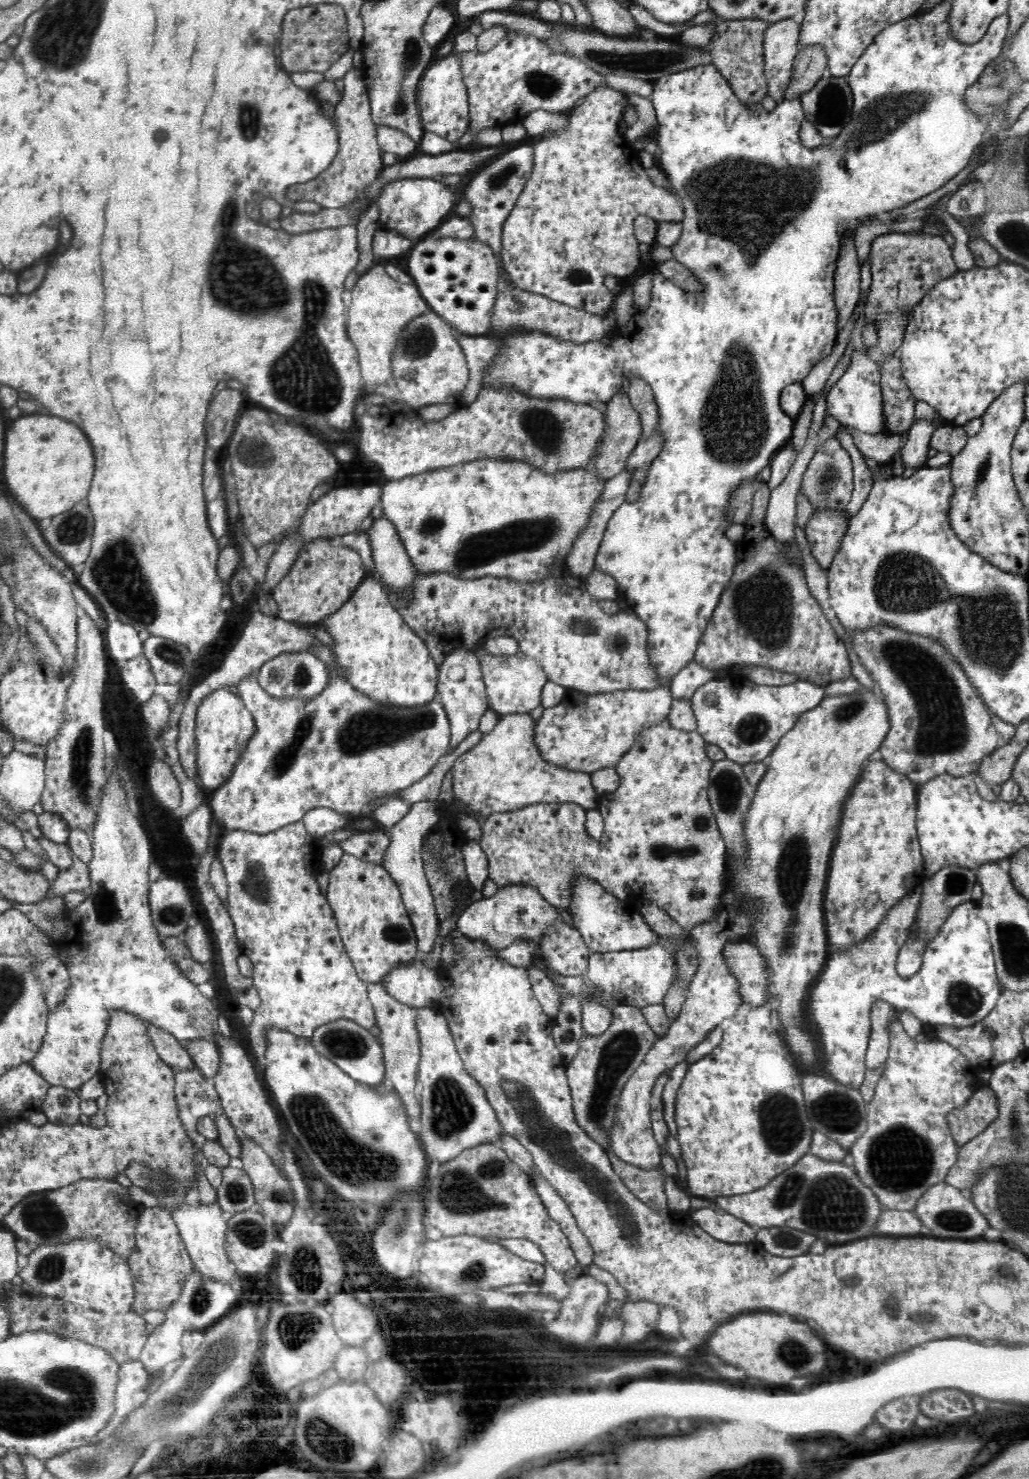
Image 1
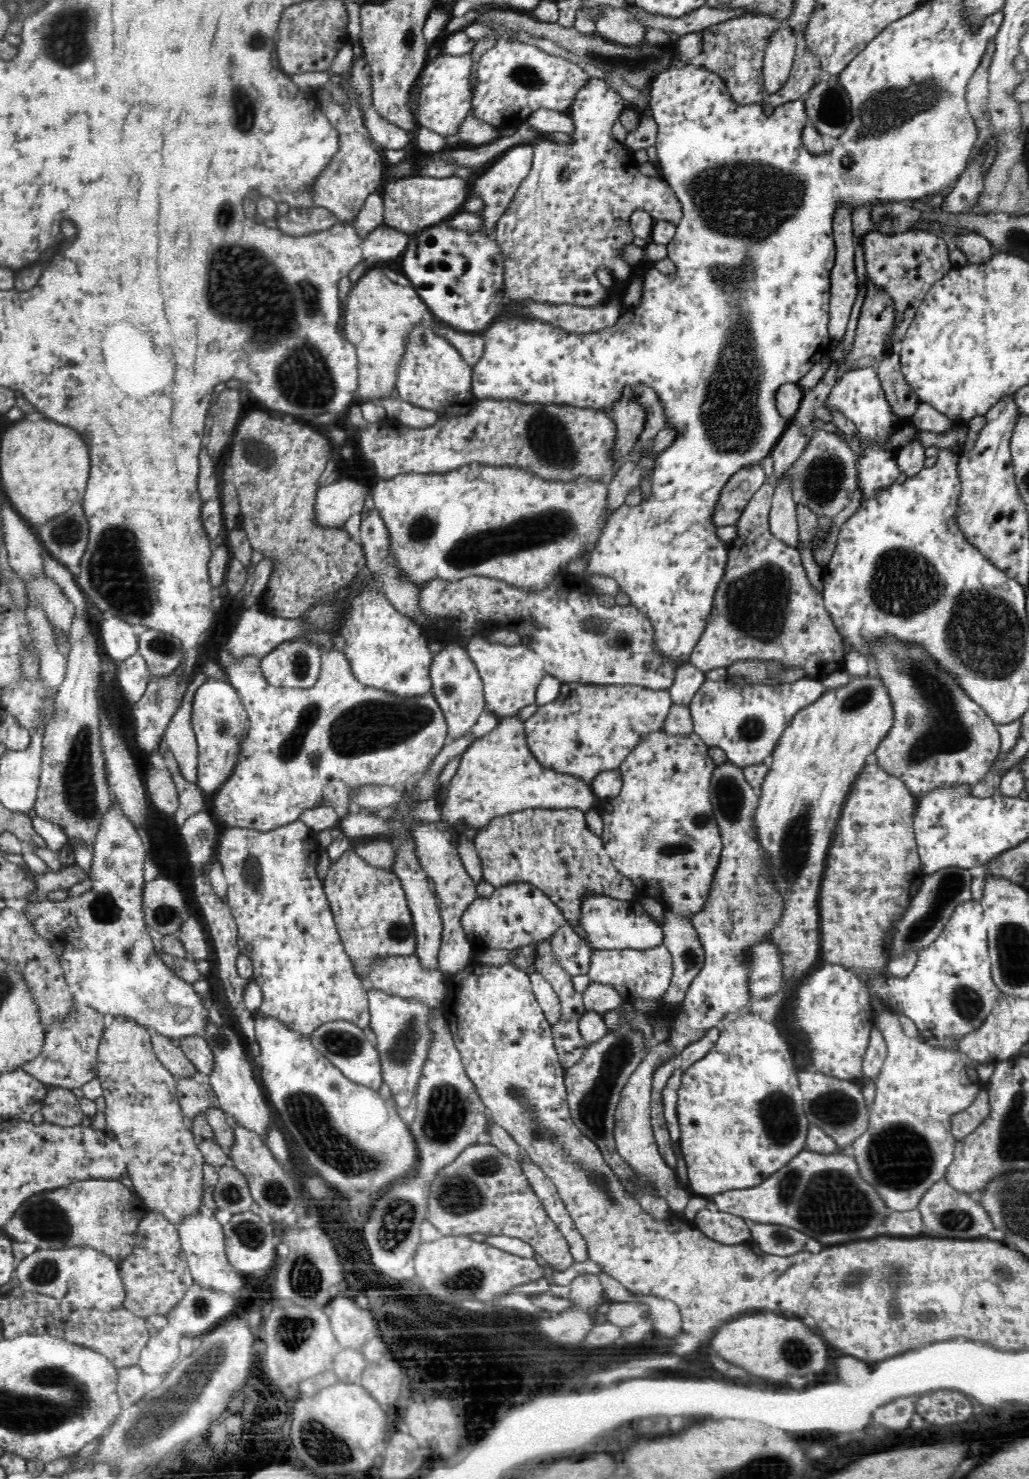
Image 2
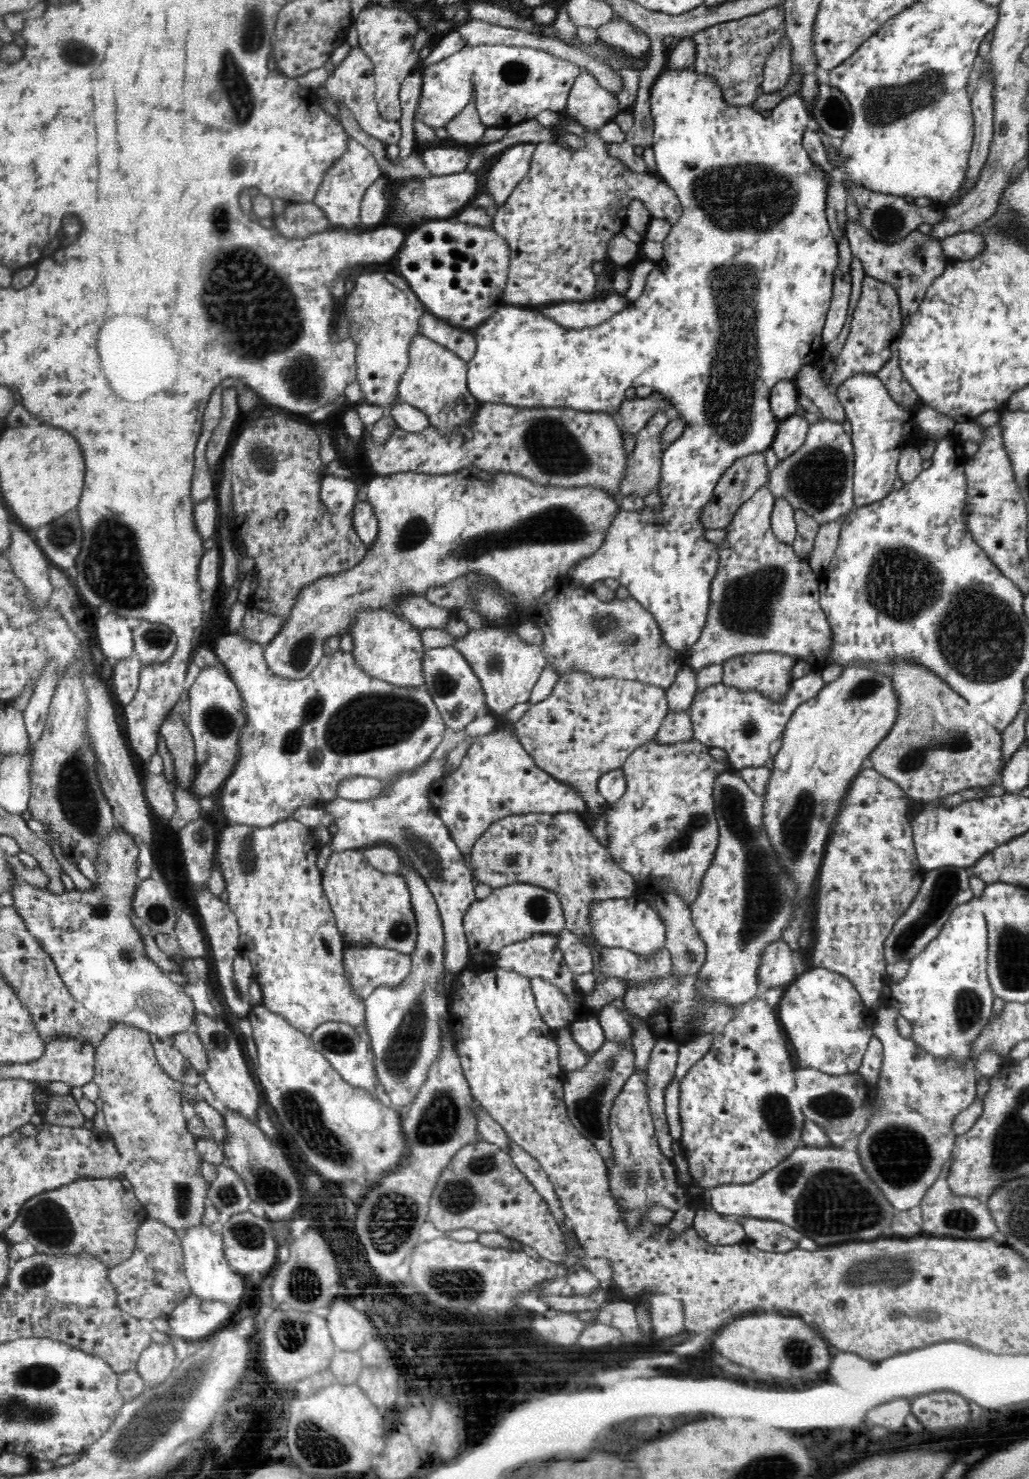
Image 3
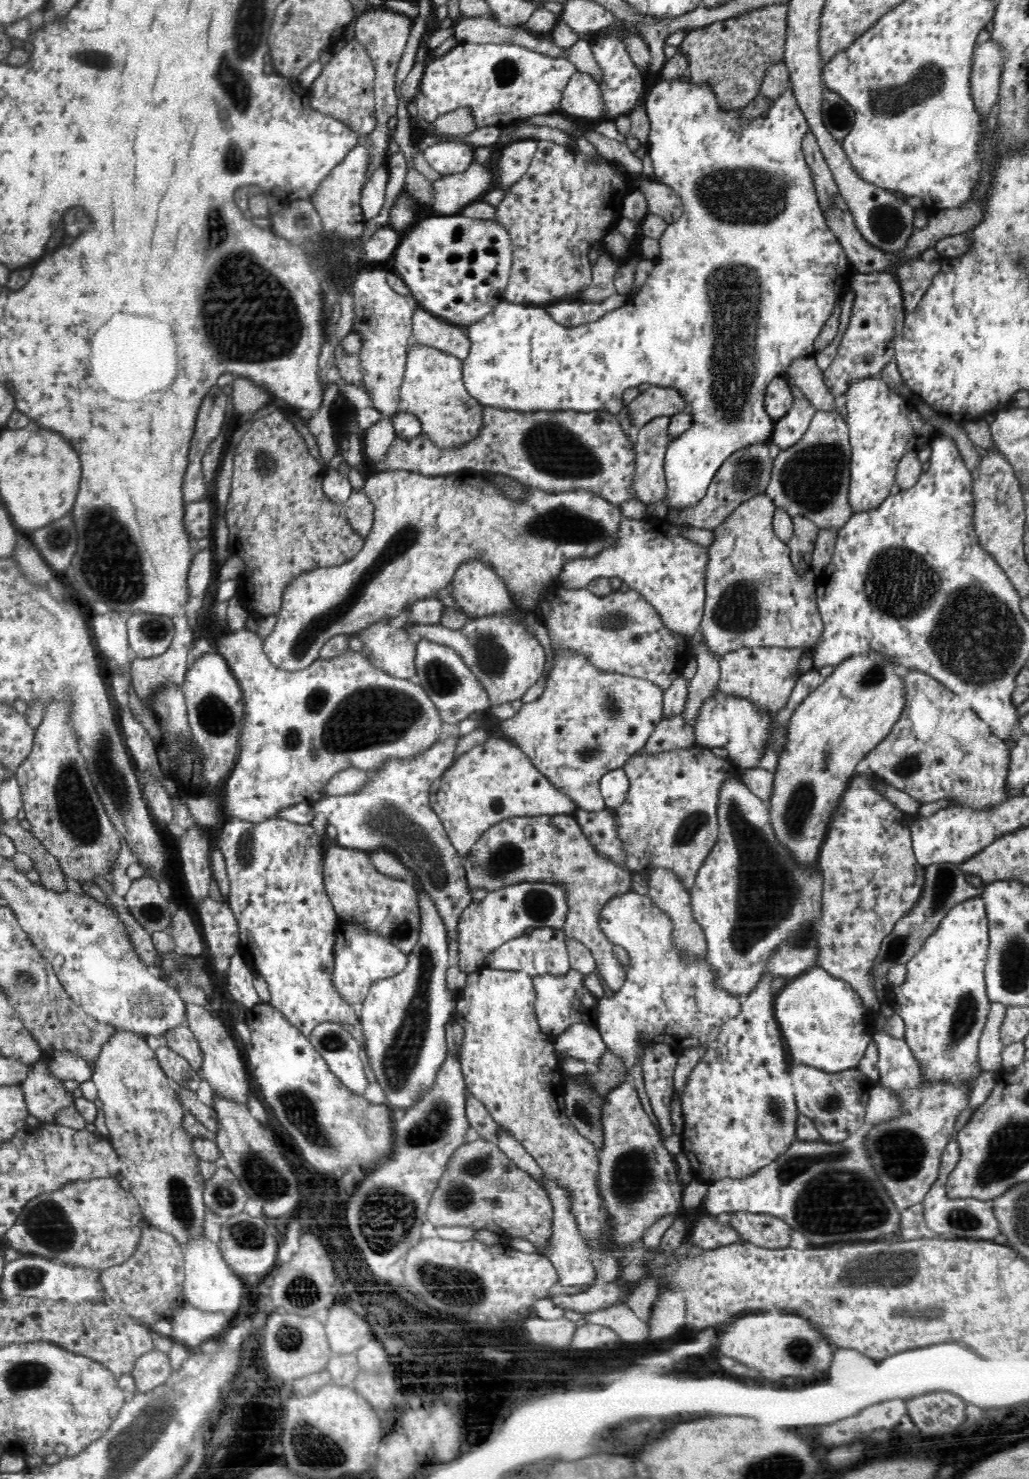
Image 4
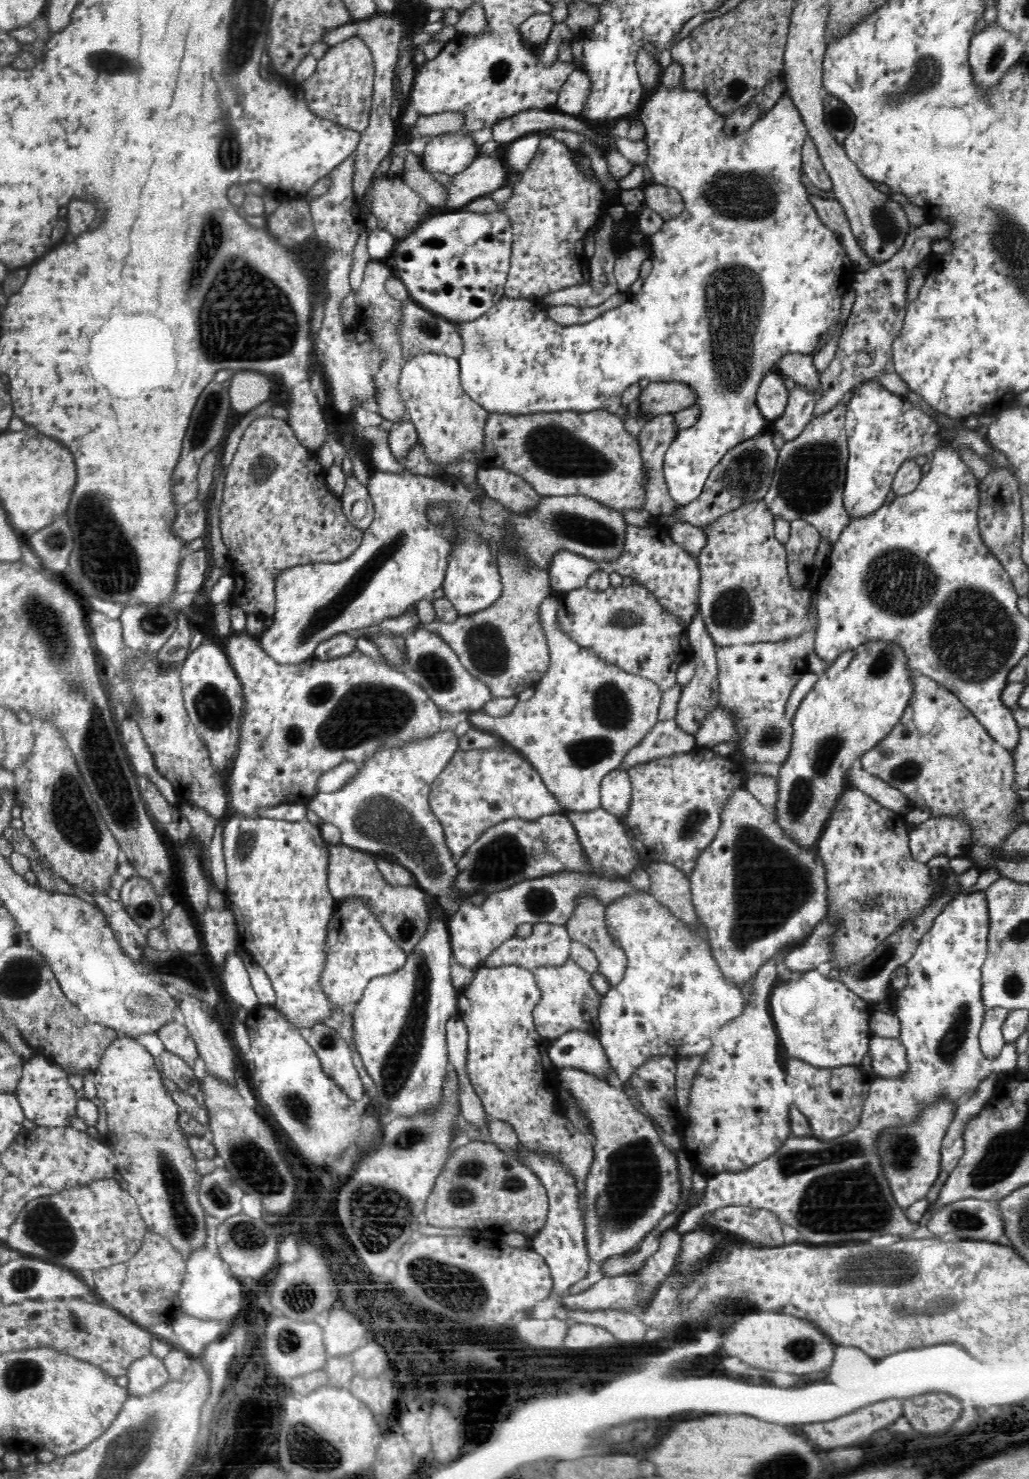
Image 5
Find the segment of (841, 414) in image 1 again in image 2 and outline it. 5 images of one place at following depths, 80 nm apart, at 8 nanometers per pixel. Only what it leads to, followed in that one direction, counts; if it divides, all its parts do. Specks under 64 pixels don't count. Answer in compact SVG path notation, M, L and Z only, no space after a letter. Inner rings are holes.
M861 367L844 373L831 388L825 406L829 410L836 409L842 412L848 420L856 425L861 448L864 451L863 456L857 460L859 489L863 492L861 500L870 500L872 496L878 494L878 490L884 490L886 486L894 484L901 473L897 465L898 450L886 449L885 440L888 440L901 427L907 426L908 423L912 425L912 422L900 420L898 415L892 414L890 403L885 397L881 381L874 368Z

